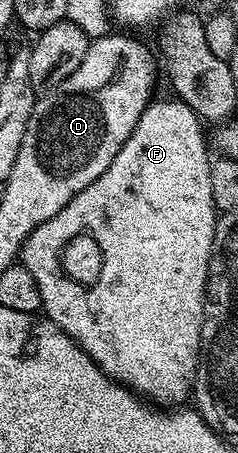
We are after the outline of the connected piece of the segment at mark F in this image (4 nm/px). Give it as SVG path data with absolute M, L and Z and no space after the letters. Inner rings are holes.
M176 99L150 101L143 115L139 115L139 123L135 123L135 131L131 131L119 155L111 159L111 167L107 167L107 171L103 171L103 175L99 175L95 183L83 187L83 191L79 191L79 195L75 195L75 199L71 199L71 203L67 203L67 207L59 211L59 215L51 215L47 223L39 223L39 227L35 227L35 231L27 235L23 246L23 263L27 271L31 271L35 283L39 283L44 316L54 321L80 349L87 351L87 355L91 355L94 363L113 381L132 389L158 407L177 407L190 400L197 364L201 358L205 284L209 278L211 247L219 216L219 210L211 199L211 156L209 157L209 149L205 146L205 133L201 128L201 118L194 109L187 107L187 103Z

